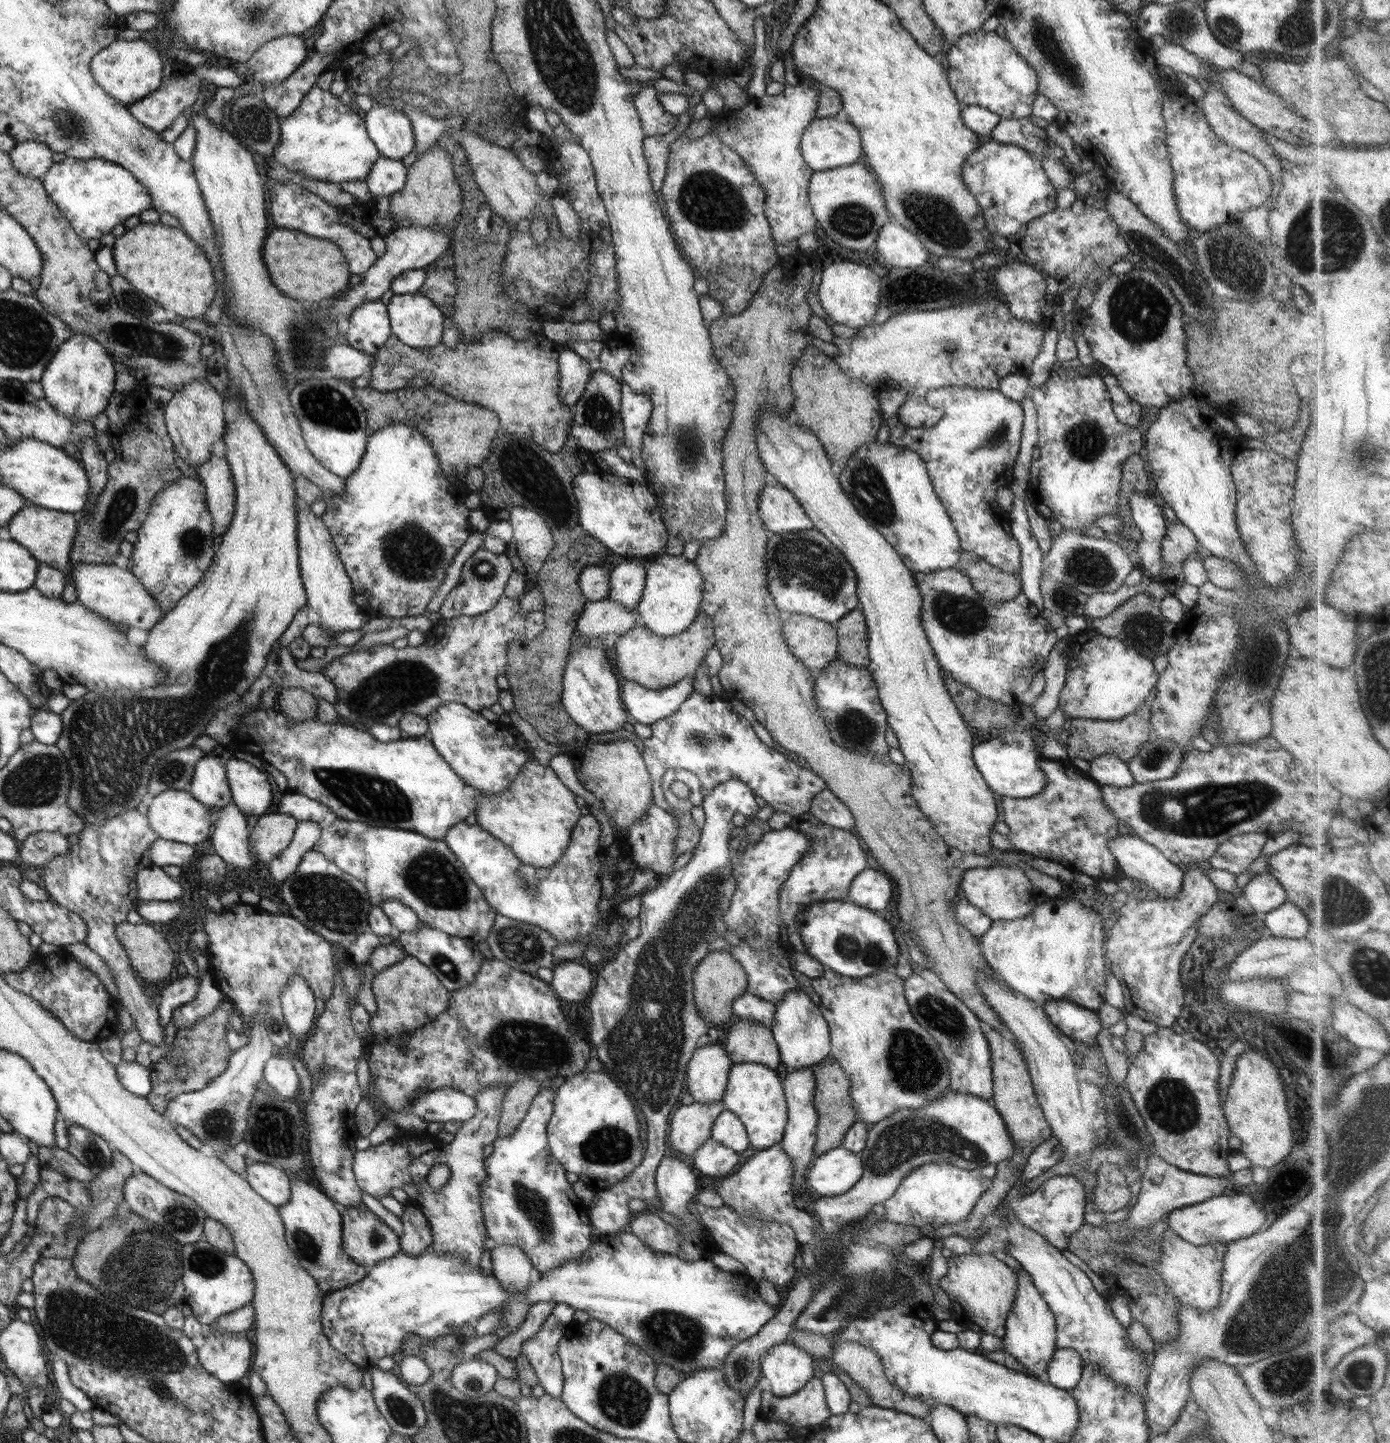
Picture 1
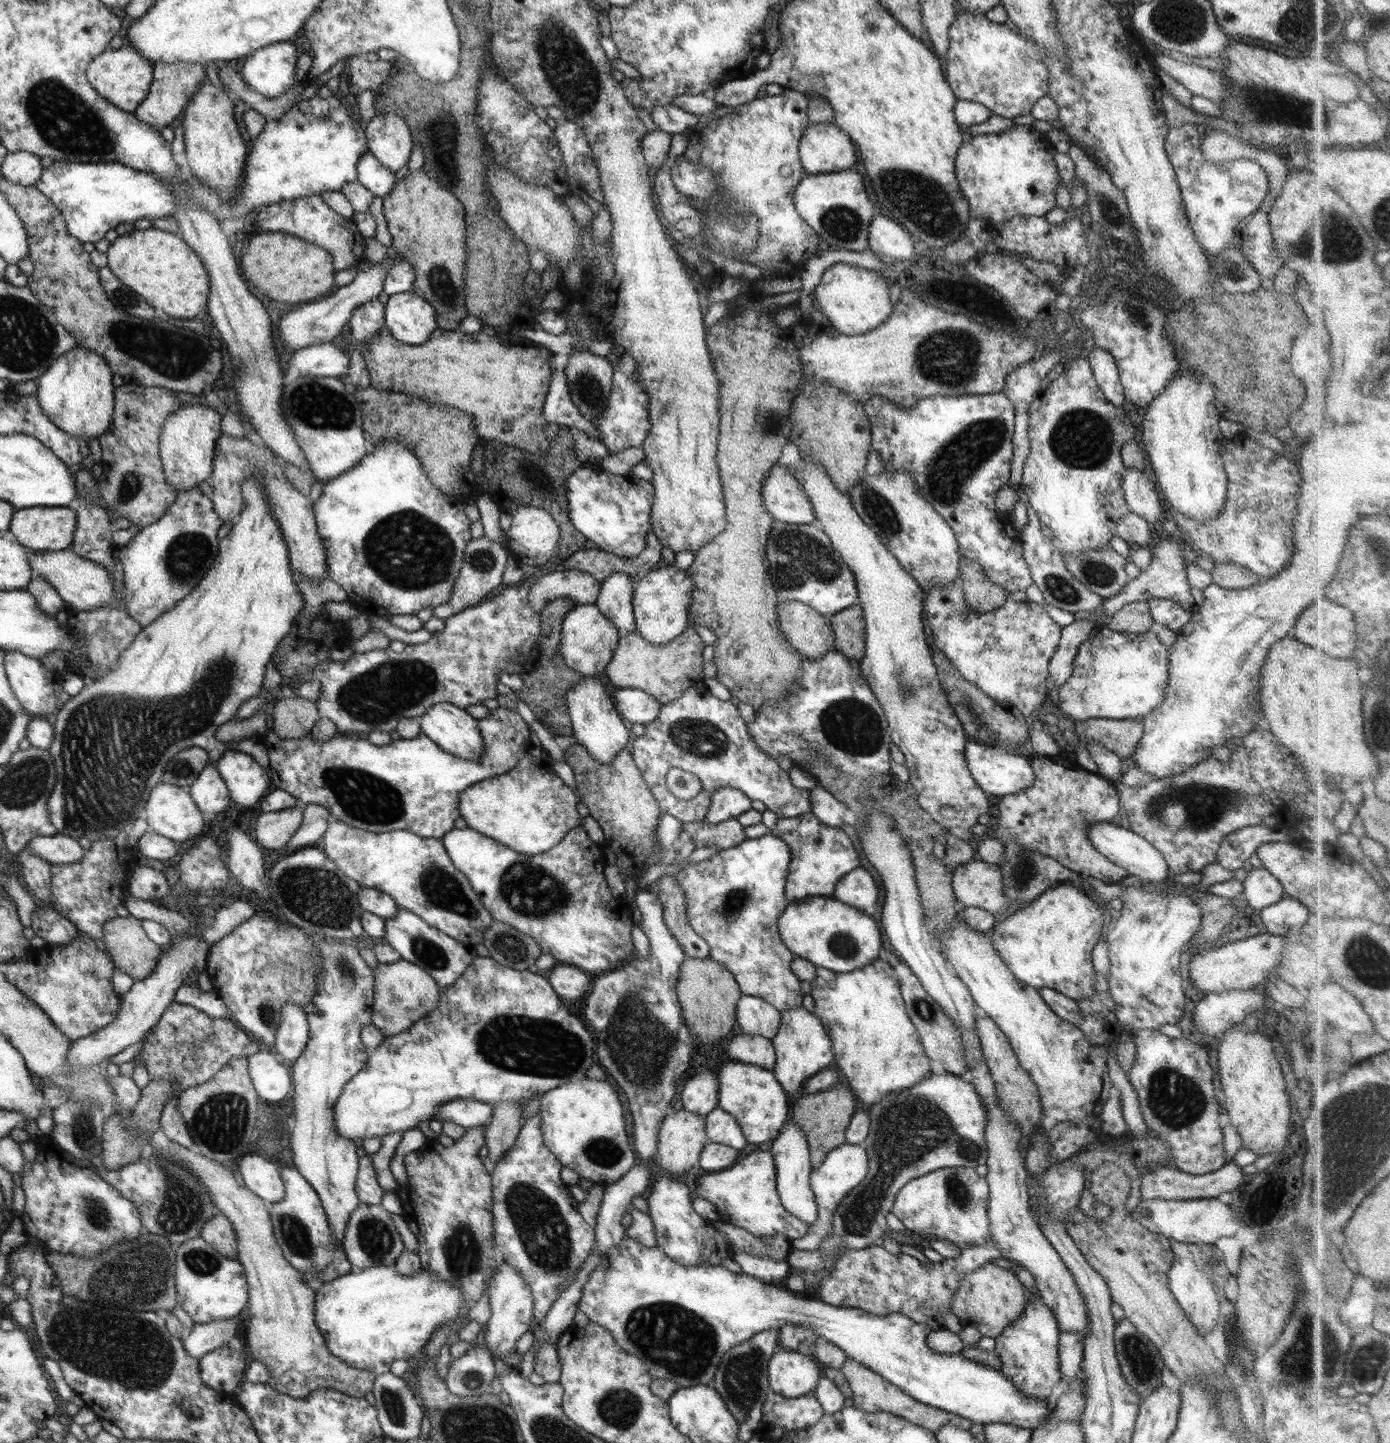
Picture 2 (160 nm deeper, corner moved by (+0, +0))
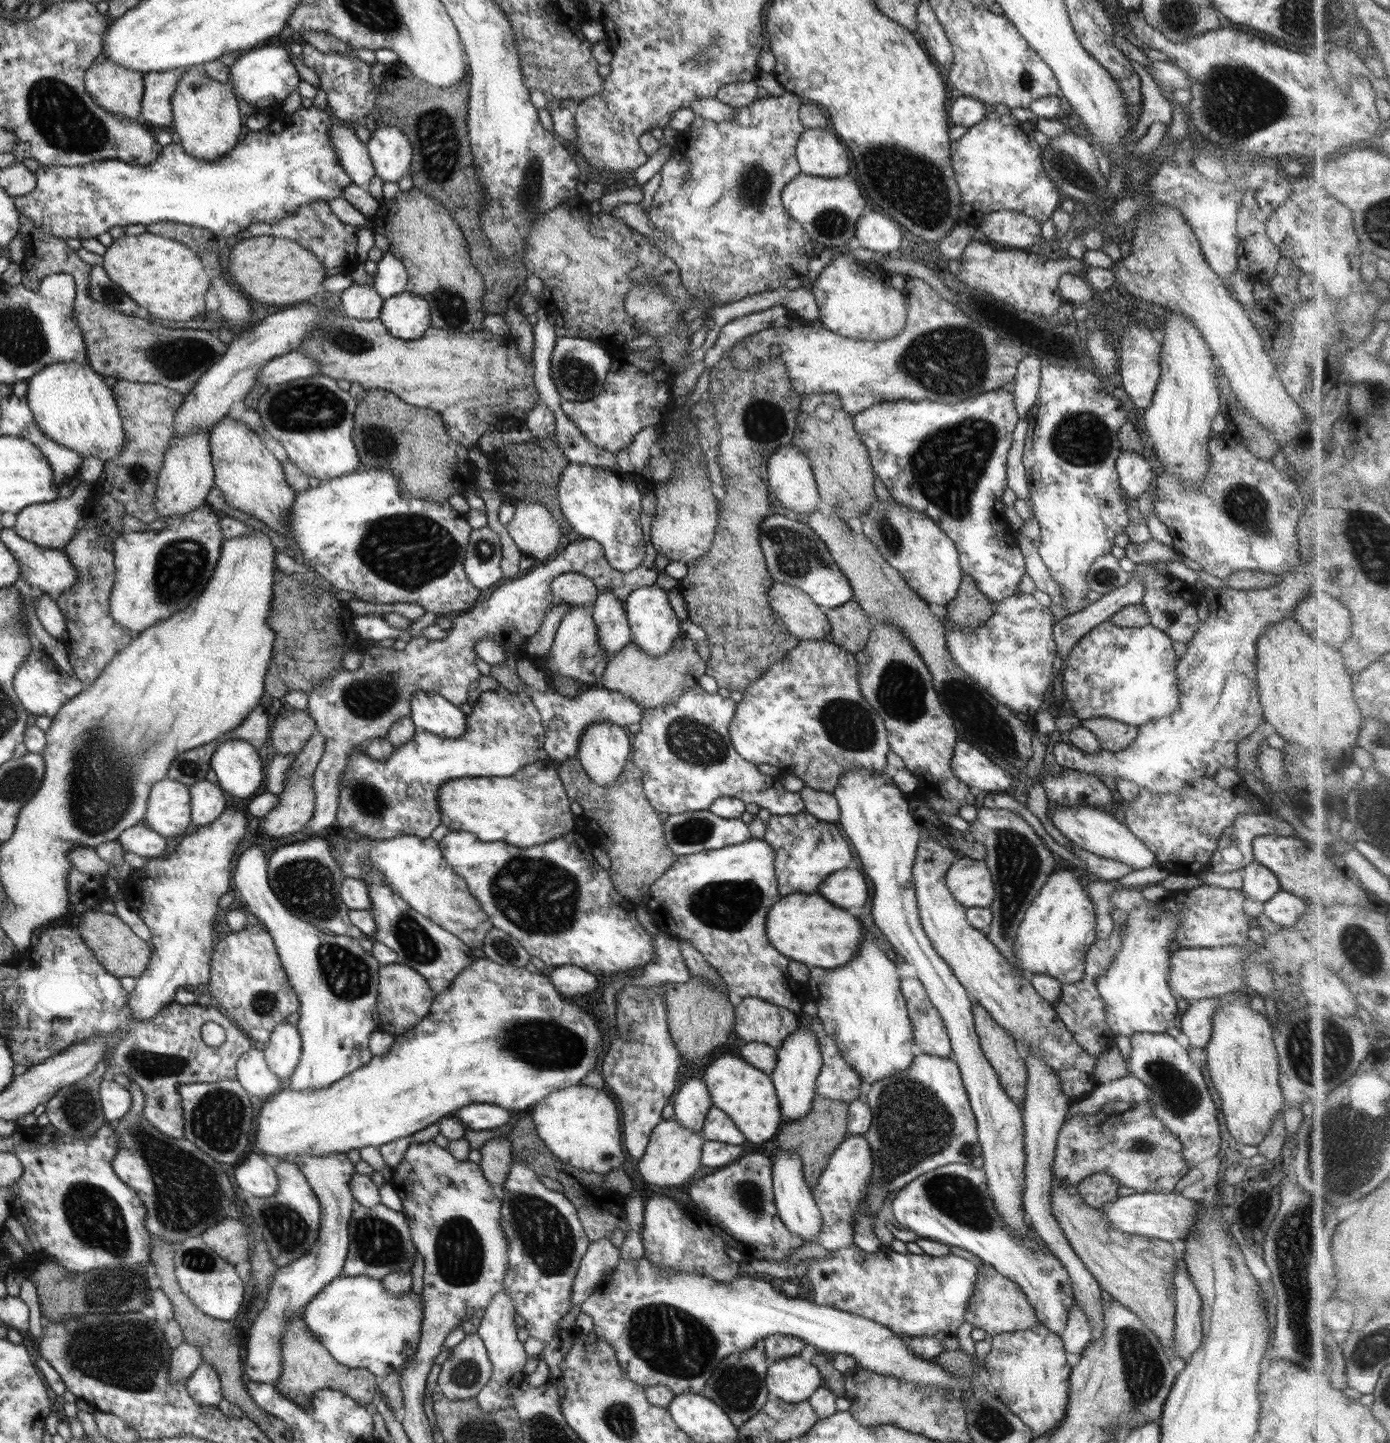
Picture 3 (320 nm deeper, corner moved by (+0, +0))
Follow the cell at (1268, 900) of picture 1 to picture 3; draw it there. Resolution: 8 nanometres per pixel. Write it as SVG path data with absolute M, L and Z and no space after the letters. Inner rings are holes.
M1254 860L1243 868L1241 889L1250 900L1263 903L1270 900L1270 897L1282 888L1277 876L1269 868Z

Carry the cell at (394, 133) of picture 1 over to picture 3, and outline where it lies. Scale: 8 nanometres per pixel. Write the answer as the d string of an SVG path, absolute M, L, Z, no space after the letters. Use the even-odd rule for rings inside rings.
M394 126L371 132L366 143L375 175L385 182L399 182L410 172L413 162L413 142Z

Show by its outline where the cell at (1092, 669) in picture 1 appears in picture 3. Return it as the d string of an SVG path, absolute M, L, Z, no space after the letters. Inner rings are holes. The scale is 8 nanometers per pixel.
M1109 621L1091 628L1071 650L1059 671L1064 692L1074 709L1074 716L1082 719L1112 719L1140 727L1151 720L1170 716L1178 710L1178 677L1176 653L1169 634L1154 626L1140 628L1118 627Z

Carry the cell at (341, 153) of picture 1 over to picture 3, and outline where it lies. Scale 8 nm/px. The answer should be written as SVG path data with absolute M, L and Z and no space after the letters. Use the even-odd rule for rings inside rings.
M312 106L311 108L301 108L292 115L276 116L272 119L269 125L261 132L247 132L246 138L234 147L230 152L227 152L219 159L209 161L199 159L198 157L190 156L190 153L185 151L185 148L180 144L168 144L162 147L161 154L147 165L133 165L121 160L103 160L95 163L82 164L78 166L46 166L40 165L36 172L37 176L36 189L30 192L29 195L21 196L15 199L16 206L20 217L26 217L31 224L40 225L42 232L48 232L52 236L58 238L97 238L100 234L108 232L108 228L112 226L128 226L128 224L156 224L157 222L179 222L188 226L197 226L210 230L218 236L236 236L240 231L245 231L251 224L256 222L265 222L266 224L275 224L281 218L287 218L290 213L293 217L300 208L310 205L316 201L330 201L338 199L344 195L344 190L349 184L353 183L353 179L349 173L341 167L340 160L335 155L334 145L330 139L330 128L334 126L333 114L327 108L319 110Z

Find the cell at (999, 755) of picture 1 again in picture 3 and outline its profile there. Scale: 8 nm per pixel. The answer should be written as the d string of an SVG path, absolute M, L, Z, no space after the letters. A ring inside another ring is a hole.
M956 741L950 761L958 780L975 791L1004 793L1012 784L1012 775L998 768L990 758L969 742Z

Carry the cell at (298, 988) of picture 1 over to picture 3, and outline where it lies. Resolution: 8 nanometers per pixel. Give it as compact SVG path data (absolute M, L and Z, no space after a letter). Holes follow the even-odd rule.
M284 1020L283 1024L274 1029L273 1037L263 1045L266 1061L270 1071L280 1079L289 1080L294 1076L300 1063L302 1038L298 1026L292 1026Z

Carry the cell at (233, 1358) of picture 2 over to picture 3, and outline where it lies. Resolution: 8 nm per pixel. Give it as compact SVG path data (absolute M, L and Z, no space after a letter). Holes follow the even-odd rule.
M203 1362L187 1379L186 1388L189 1395L204 1406L217 1406L224 1398L221 1378L211 1367Z

